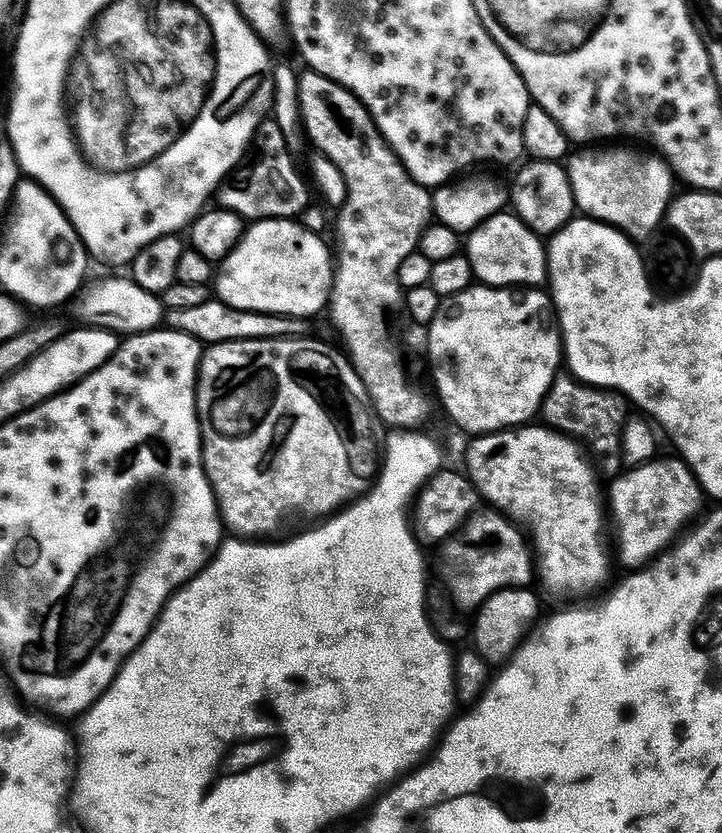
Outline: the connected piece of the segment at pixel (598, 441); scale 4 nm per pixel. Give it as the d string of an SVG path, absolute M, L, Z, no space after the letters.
M568 374L557 375L544 399L542 420L553 432L561 433L589 448L596 456L619 457L624 424L630 419L630 404L620 393L581 384Z

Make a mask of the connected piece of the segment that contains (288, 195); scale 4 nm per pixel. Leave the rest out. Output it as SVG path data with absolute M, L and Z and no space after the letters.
M269 118L265 120L264 123L261 124L259 130L256 131L256 139L254 141L254 152L256 148L256 161L251 164L251 159L245 158L241 160L240 165L237 166L227 178L225 178L223 184L220 185L220 191L218 193L218 201L220 200L219 207L225 212L233 212L234 214L244 217L245 221L248 222L255 222L257 220L290 220L299 217L301 213L304 213L304 211L310 207L310 200L308 200L309 185L306 183L306 180L306 185L304 185L304 180L300 177L300 172L296 169L295 162L292 161L292 152L288 149L288 144L290 144L290 137L286 135L286 133L284 133L279 126L277 126L275 119Z

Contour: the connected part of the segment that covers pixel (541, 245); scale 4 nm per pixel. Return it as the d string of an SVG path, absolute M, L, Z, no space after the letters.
M511 211L499 212L466 236L466 255L472 275L489 288L536 290L549 283L548 250L545 241Z

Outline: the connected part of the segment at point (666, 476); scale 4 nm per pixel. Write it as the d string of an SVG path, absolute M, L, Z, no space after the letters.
M657 458L651 464L625 471L609 488L606 488L606 508L610 513L610 528L616 531L616 556L624 570L639 570L652 563L677 539L682 529L700 510L706 501L706 493L696 481L696 475L683 459Z

